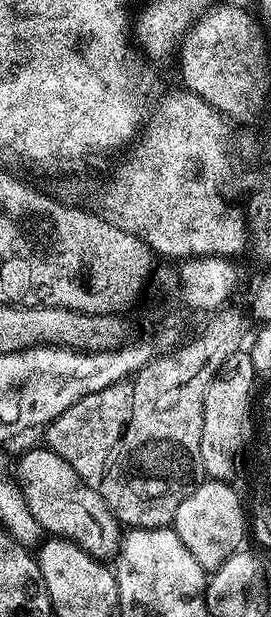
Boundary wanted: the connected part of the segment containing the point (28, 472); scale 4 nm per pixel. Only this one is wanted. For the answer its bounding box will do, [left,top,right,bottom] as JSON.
[17,446,121,562]

